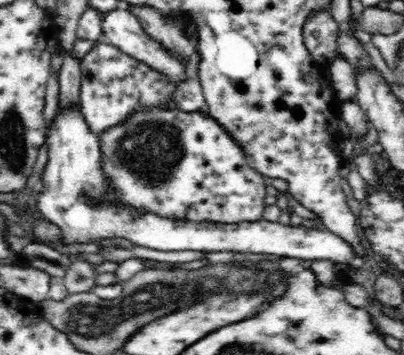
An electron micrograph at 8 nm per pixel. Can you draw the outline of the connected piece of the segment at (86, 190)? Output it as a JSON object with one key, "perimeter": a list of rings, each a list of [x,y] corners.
{"perimeter":[[[68,107],[65,110],[60,110],[57,112],[56,117],[51,123],[51,127],[48,130],[47,142],[48,142],[48,161],[42,172],[42,186],[40,188],[40,193],[37,195],[37,210],[41,212],[41,216],[44,216],[49,223],[58,227],[60,230],[60,240],[64,244],[93,244],[95,240],[103,240],[103,238],[127,238],[133,244],[137,246],[145,246],[145,248],[153,248],[153,250],[165,250],[165,252],[177,252],[177,250],[199,250],[204,253],[207,252],[223,252],[223,250],[233,250],[233,252],[253,252],[253,254],[276,254],[280,257],[289,257],[293,262],[303,261],[303,260],[329,260],[337,264],[349,264],[354,256],[357,256],[354,248],[345,242],[343,238],[334,232],[328,231],[326,228],[306,228],[303,225],[292,226],[281,224],[278,221],[270,222],[269,220],[261,219],[258,221],[239,221],[238,223],[217,223],[215,221],[187,221],[187,219],[169,219],[167,217],[161,217],[155,213],[137,213],[137,210],[132,210],[131,207],[125,204],[102,204],[99,201],[102,196],[105,196],[105,192],[109,191],[109,183],[107,183],[107,177],[105,177],[105,171],[101,167],[101,160],[103,160],[103,153],[101,153],[101,145],[99,145],[100,138],[95,135],[91,129],[89,129],[88,124],[85,122],[84,116],[79,110],[80,107]]]}

